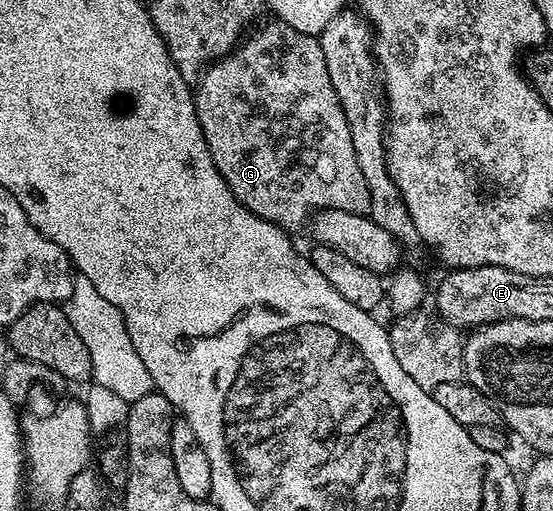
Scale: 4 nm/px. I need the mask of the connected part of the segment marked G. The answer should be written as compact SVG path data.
M273 23L266 24L263 28L255 27L233 52L223 56L221 60L214 61L196 81L196 87L193 89L196 118L200 122L204 142L208 142L212 162L216 162L216 170L220 172L220 178L228 182L228 190L232 190L234 197L248 210L252 210L252 214L270 220L277 228L293 230L301 224L303 227L312 210L319 208L348 210L352 214L365 216L370 210L368 182L364 182L364 174L360 174L360 162L356 162L356 150L352 150L352 136L348 134L348 120L344 118L344 112L336 98L336 90L332 90L332 78L328 78L328 62L324 62L322 41L316 36L300 34L300 30L292 30L292 26L287 24Z

